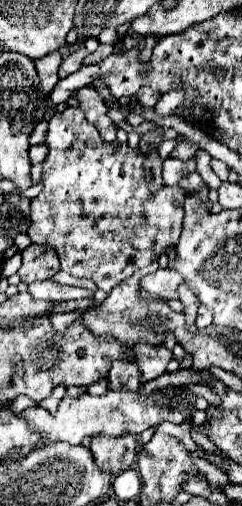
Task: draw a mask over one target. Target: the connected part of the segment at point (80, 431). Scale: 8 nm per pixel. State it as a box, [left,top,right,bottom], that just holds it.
[22,387,196,445]

